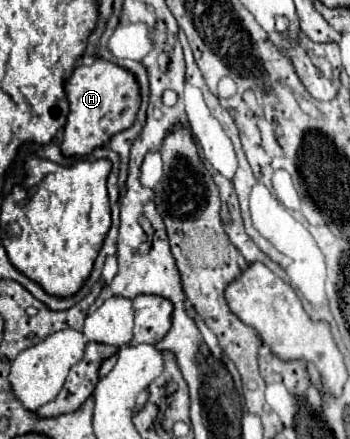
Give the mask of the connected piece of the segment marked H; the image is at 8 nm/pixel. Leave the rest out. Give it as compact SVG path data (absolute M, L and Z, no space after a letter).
M105 59L75 67L65 87L71 111L61 135L61 151L69 157L87 155L93 149L103 147L115 133L129 129L141 105L141 93L135 75Z

